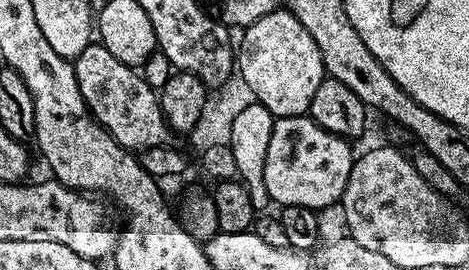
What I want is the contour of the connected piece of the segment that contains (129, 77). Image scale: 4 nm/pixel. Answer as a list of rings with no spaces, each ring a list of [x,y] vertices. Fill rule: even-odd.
[[[99,43],[88,45],[82,55],[74,58],[74,64],[78,91],[82,91],[82,99],[92,118],[122,148],[143,151],[169,144],[170,130],[160,110],[159,96],[143,72],[126,67],[126,63],[118,63],[118,59],[114,59],[114,55]]]

